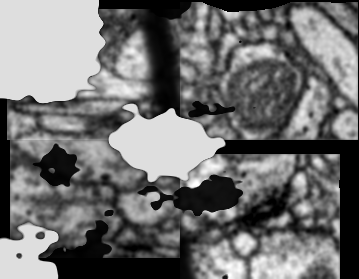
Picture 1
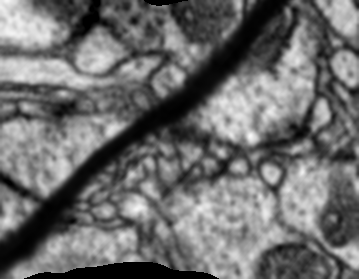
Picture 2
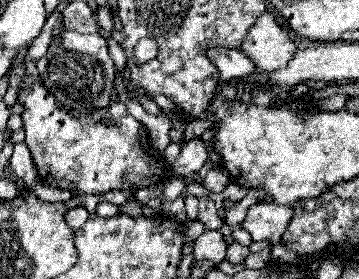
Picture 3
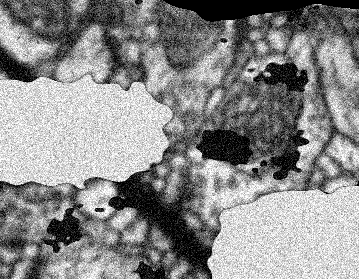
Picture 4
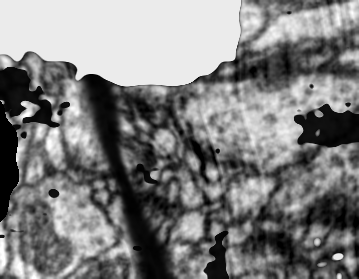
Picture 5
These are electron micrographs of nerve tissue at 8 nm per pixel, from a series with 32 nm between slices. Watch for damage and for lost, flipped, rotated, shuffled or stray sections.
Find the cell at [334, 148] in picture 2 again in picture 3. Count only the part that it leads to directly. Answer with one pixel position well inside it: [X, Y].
[6, 190]

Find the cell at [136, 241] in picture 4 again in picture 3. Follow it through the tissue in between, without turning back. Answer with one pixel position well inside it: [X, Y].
[235, 254]

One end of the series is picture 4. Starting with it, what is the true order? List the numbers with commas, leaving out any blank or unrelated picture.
4, 1, 2, 3, 5

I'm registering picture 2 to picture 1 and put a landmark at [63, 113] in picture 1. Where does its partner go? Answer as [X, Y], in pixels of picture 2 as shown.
[39, 100]

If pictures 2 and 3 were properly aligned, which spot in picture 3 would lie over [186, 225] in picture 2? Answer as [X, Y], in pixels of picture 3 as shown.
[161, 265]

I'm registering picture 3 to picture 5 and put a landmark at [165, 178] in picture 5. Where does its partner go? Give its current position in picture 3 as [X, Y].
[182, 197]

